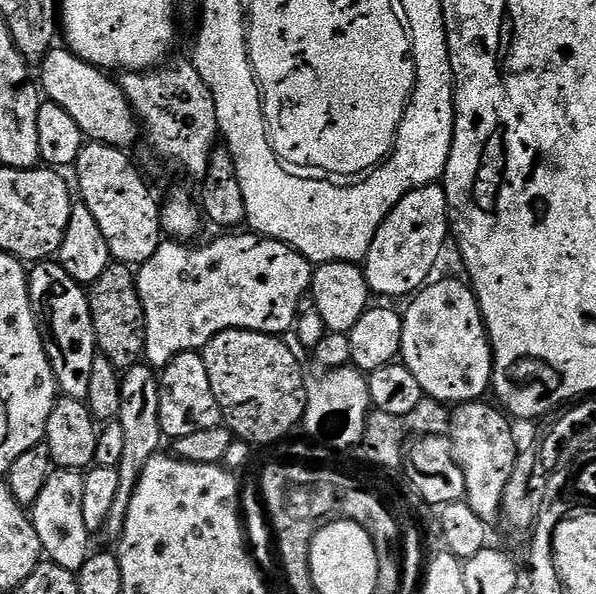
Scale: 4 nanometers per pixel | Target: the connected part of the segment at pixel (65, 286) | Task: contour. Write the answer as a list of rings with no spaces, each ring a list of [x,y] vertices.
[[[45,259],[31,266],[28,274],[28,290],[30,291],[32,310],[44,340],[46,355],[50,359],[50,367],[56,376],[59,392],[66,397],[87,401],[90,391],[90,371],[94,367],[94,359],[98,355],[98,350],[94,319],[90,315],[90,303],[85,286],[79,285],[74,279],[70,279],[70,275],[66,275],[66,271],[60,265],[59,260]]]

